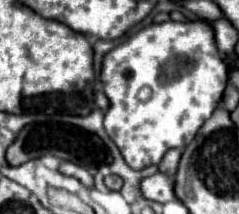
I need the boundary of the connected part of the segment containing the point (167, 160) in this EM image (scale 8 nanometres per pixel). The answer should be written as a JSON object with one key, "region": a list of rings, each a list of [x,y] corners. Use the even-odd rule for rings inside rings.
{"region":[[[169,150],[163,156],[163,160],[159,164],[159,170],[165,172],[165,174],[169,174],[169,176],[175,176],[177,166],[179,166],[179,160],[181,160],[181,154],[183,154],[183,150]]]}

